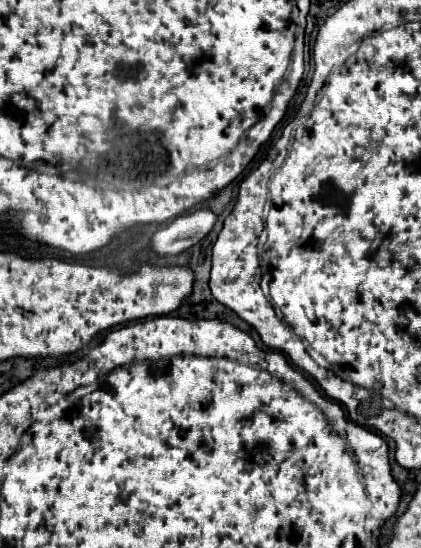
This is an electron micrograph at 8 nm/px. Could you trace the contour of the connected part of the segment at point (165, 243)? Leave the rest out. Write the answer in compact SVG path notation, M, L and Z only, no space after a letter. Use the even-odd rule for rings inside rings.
M200 207L192 213L182 213L152 237L152 249L158 255L178 255L208 235L214 223L216 213L208 207Z

